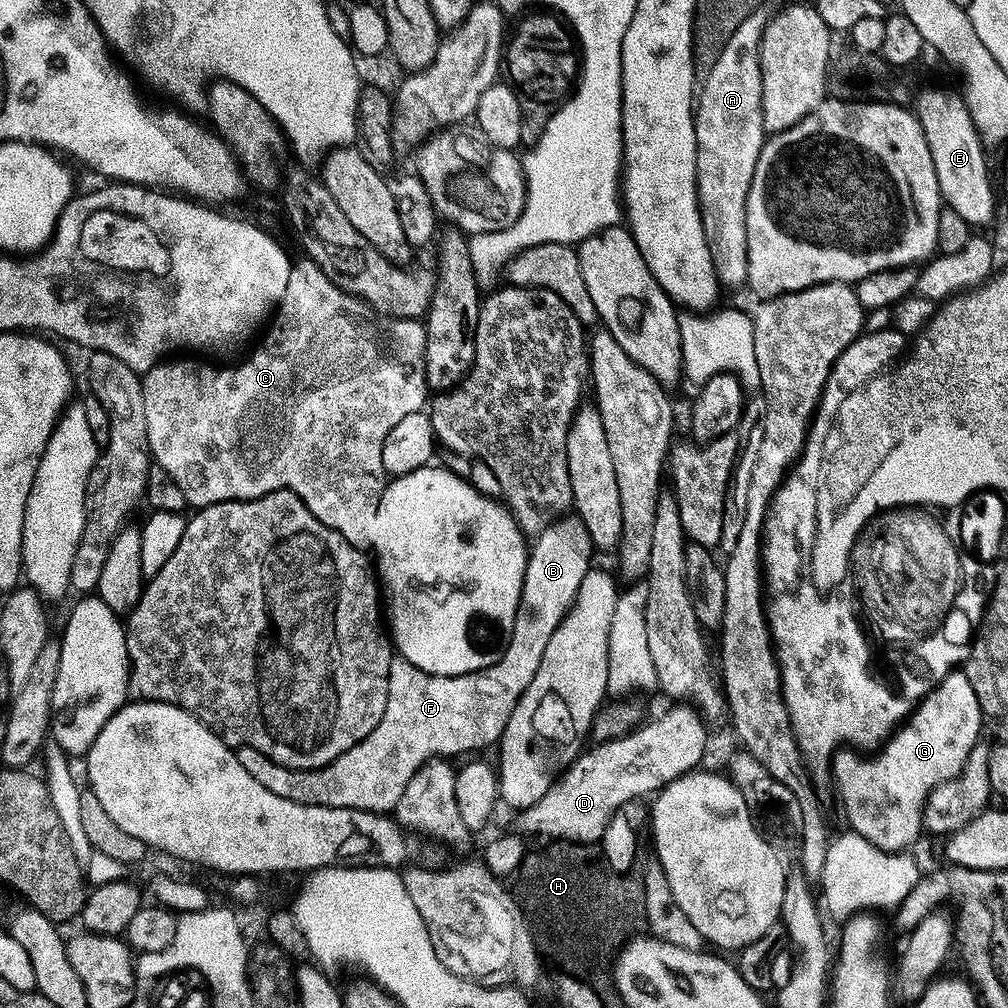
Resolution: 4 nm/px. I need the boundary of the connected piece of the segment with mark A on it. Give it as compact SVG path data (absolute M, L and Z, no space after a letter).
M757 10L730 34L730 40L725 49L719 54L712 69L699 85L698 99L694 104L694 119L696 121L696 197L700 203L700 217L704 223L704 233L708 239L708 244L712 248L712 261L716 263L716 274L720 278L721 285L728 284L743 285L748 279L748 247L746 246L746 198L750 194L750 182L754 178L754 166L758 166L758 156L766 139L766 129L764 127L764 103L762 102L762 74L760 73L760 43L764 37L764 30L768 27L770 16L764 10Z

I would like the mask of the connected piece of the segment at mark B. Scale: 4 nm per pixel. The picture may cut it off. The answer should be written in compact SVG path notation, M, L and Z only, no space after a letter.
M568 514L554 521L548 529L535 537L536 545L531 545L527 553L528 565L524 571L526 590L519 593L520 609L514 612L519 624L528 624L528 632L540 640L540 644L532 644L528 648L528 664L536 660L536 656L544 657L546 646L554 634L554 630L564 620L572 601L578 594L578 586L586 571L584 565L584 547L588 548L590 541L585 532L583 522L575 515Z

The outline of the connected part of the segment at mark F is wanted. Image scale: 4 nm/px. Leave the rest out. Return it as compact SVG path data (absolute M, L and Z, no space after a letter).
M504 654L492 667L479 672L468 672L464 676L430 676L422 669L415 668L408 660L393 658L388 675L388 705L382 722L378 722L376 729L366 739L343 752L338 758L334 758L334 762L310 770L284 768L257 748L251 748L245 743L241 743L240 748L235 749L235 754L238 762L246 766L247 772L261 786L266 786L270 794L278 794L278 798L290 798L299 804L317 804L327 808L357 808L367 812L388 814L395 809L404 787L424 761L437 754L450 758L455 751L468 752L471 748L484 748L487 744L497 743L497 733L495 736L491 732L494 722L492 699L503 689L504 668L511 664L511 655Z

